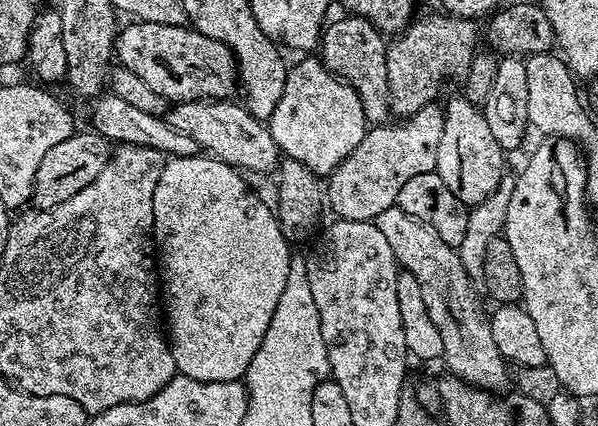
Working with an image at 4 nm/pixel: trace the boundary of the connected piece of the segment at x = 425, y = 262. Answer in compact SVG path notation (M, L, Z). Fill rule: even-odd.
M392 207L384 210L376 221L380 234L392 246L392 254L399 265L416 282L420 282L420 290L424 294L424 306L428 306L428 314L432 314L432 322L436 322L436 330L440 330L440 338L444 342L441 359L451 373L465 384L473 384L475 388L502 390L506 384L506 368L508 361L496 350L496 342L492 339L492 330L487 313L482 313L478 305L479 294L473 282L461 265L457 248L448 246L432 230L432 226L424 226L416 222L404 210Z

